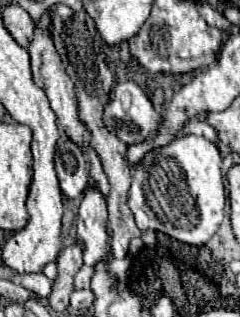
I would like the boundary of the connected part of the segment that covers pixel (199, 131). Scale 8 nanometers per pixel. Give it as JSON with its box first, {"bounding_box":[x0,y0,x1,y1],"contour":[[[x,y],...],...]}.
{"bounding_box":[178,120,218,144],"contour":[[[190,120],[190,122],[186,122],[178,134],[180,136],[184,136],[184,134],[196,134],[196,136],[208,138],[214,144],[218,142],[218,132],[208,122],[202,122],[202,120]]]}

